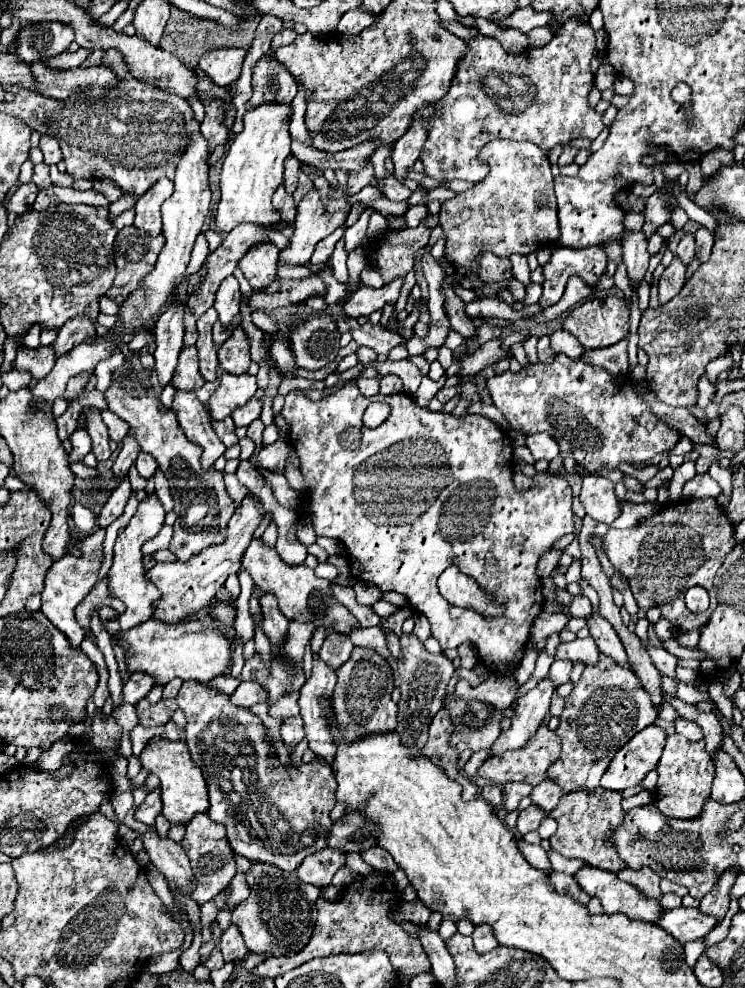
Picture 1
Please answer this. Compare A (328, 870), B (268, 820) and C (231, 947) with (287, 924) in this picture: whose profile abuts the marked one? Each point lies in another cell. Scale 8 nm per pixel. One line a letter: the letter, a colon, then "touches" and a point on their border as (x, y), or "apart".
A: touches (306, 882)
B: touches (273, 865)
C: touches (241, 934)

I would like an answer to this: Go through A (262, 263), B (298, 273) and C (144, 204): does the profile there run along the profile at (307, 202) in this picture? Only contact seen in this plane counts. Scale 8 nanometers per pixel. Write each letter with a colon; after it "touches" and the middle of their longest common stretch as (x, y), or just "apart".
A: touches (277, 259)
B: touches (291, 266)
C: apart

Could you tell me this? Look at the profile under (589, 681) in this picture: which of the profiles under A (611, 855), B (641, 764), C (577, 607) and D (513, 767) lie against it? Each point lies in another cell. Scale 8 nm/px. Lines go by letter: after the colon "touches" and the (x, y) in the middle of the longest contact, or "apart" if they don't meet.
A: touches (582, 789)
B: touches (620, 749)
C: apart
D: touches (559, 754)

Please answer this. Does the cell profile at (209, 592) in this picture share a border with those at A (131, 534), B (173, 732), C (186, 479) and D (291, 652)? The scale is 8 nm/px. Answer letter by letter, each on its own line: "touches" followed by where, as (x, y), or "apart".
A: touches (156, 588)
B: apart
C: touches (211, 545)
D: apart

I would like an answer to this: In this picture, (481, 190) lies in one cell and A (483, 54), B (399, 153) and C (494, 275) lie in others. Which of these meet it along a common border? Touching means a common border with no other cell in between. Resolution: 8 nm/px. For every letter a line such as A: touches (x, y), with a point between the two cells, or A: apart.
A: touches (507, 139)
B: apart
C: touches (491, 253)

